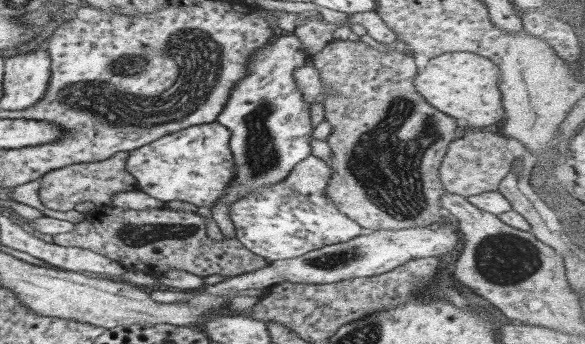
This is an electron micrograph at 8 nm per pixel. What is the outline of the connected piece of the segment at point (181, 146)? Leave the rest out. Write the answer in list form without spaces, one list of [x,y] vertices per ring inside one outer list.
[[[216,120],[185,127],[130,150],[124,169],[136,180],[137,189],[154,200],[162,203],[184,201],[196,208],[212,210],[216,200],[224,196],[235,179],[229,135],[229,129]]]

